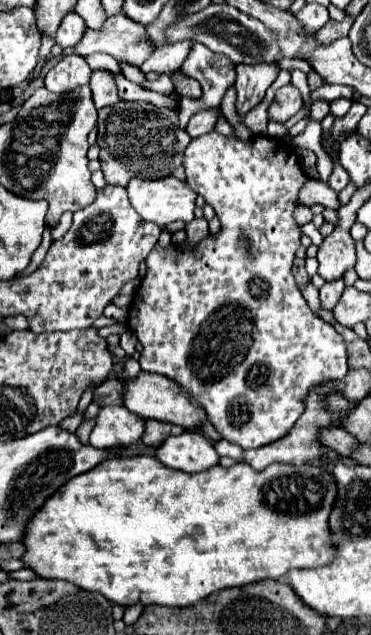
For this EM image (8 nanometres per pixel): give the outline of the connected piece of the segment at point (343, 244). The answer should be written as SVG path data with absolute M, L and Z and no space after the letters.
M349 203L338 211L339 225L335 231L323 239L317 251L319 261L319 275L325 281L343 277L343 273L355 265L355 241L349 235L349 229L355 221L355 215L351 217Z

